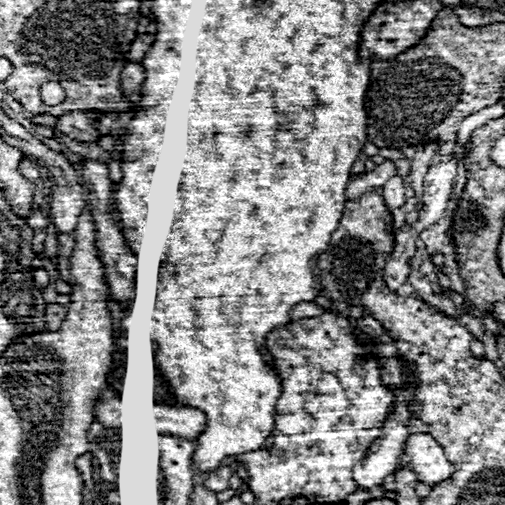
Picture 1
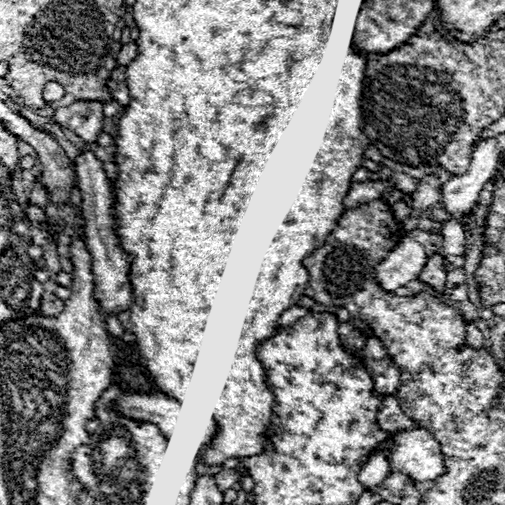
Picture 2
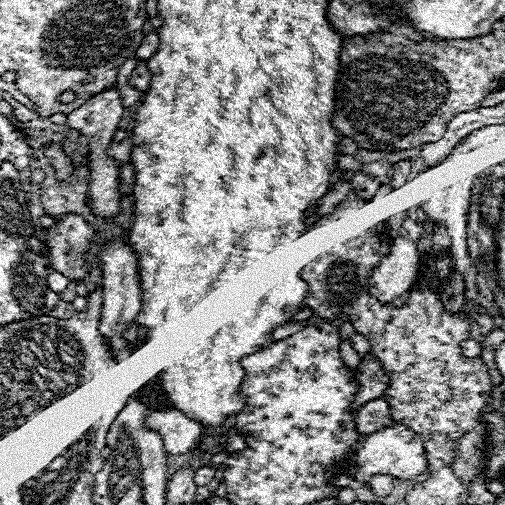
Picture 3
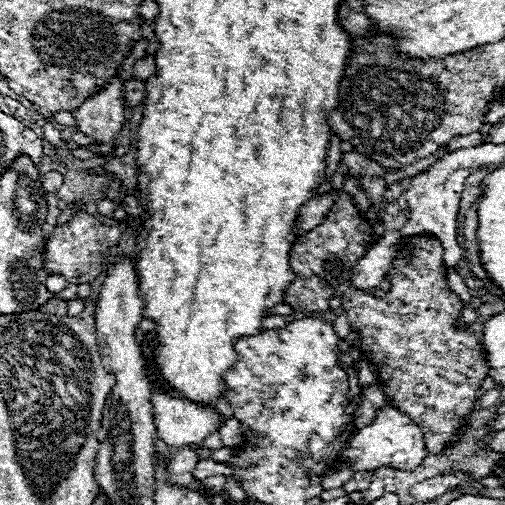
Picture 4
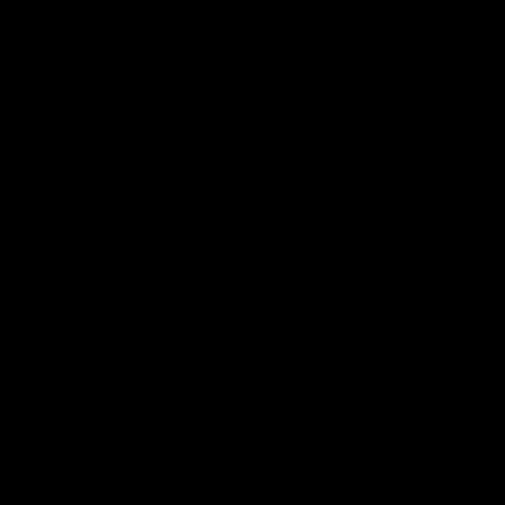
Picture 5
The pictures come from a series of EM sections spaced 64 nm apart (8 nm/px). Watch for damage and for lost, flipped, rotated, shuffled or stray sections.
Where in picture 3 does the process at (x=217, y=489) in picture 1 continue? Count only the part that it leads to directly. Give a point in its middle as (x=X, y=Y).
(x=203, y=477)

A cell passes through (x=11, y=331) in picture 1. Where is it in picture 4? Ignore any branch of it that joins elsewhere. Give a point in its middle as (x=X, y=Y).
(x=0, y=271)

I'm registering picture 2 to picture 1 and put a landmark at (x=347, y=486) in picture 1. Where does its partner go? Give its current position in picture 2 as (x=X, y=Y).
(x=352, y=493)

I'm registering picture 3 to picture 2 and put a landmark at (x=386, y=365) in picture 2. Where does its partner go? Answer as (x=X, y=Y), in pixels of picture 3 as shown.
(x=382, y=373)

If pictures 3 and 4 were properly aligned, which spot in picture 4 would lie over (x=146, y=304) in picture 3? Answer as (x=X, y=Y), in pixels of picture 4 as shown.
(x=148, y=299)

